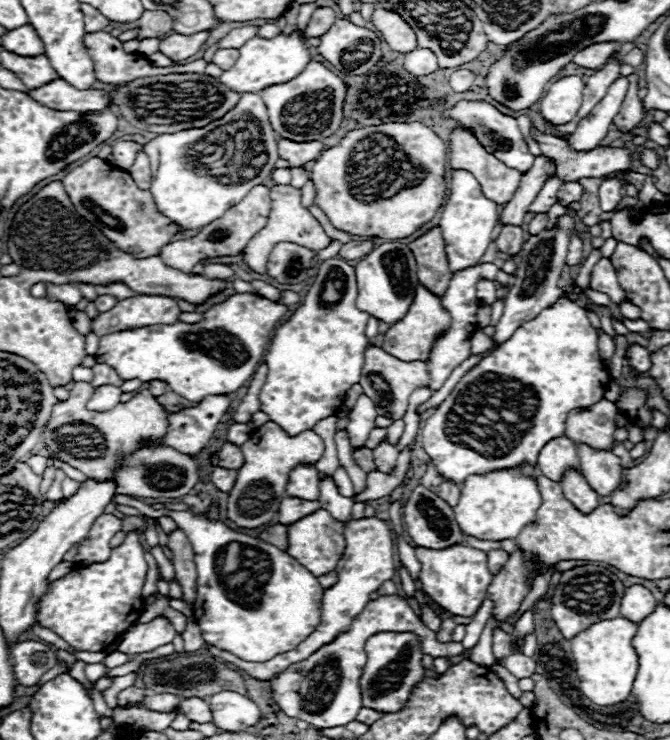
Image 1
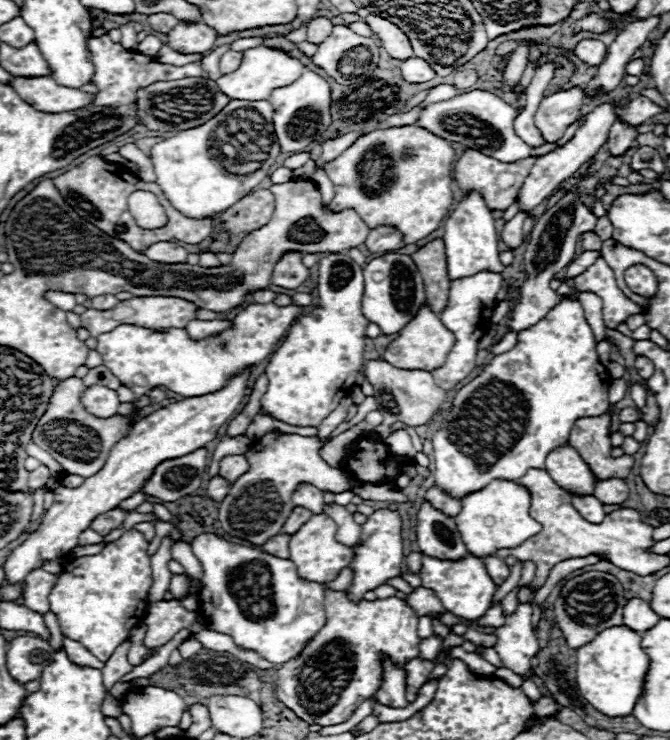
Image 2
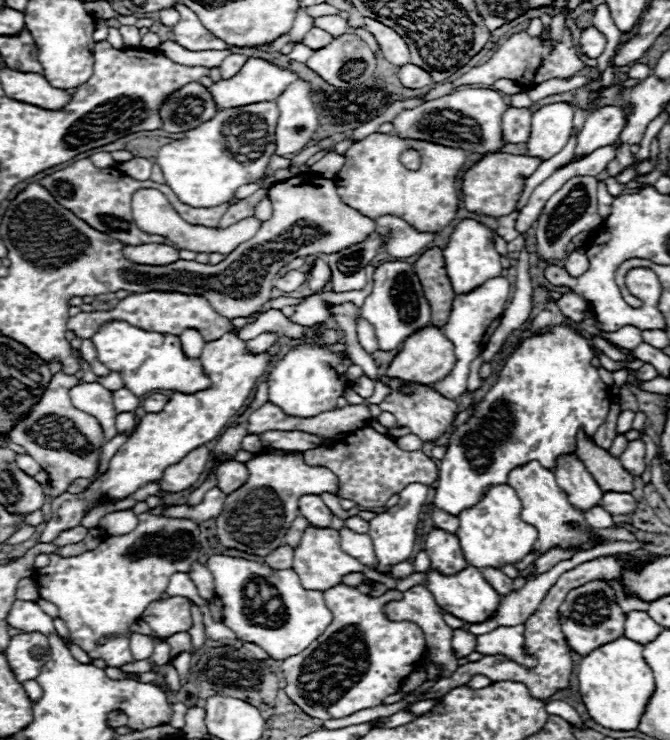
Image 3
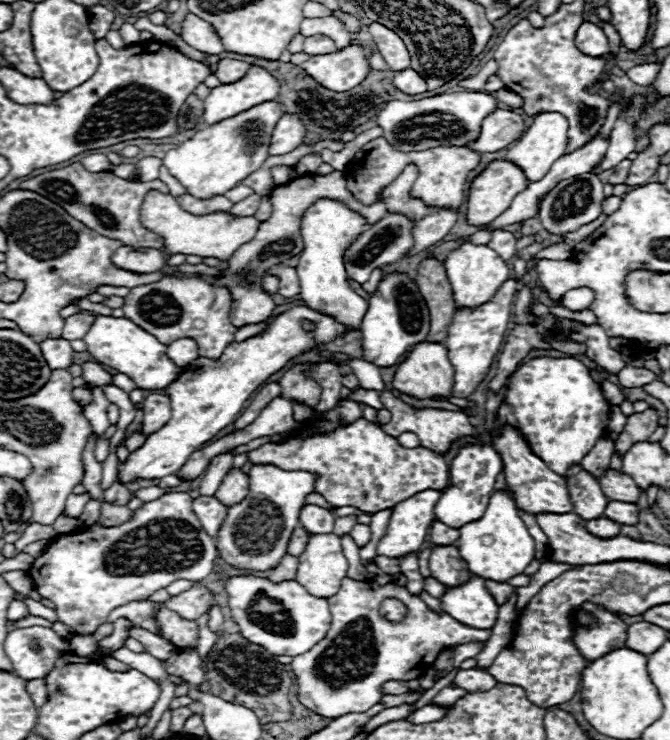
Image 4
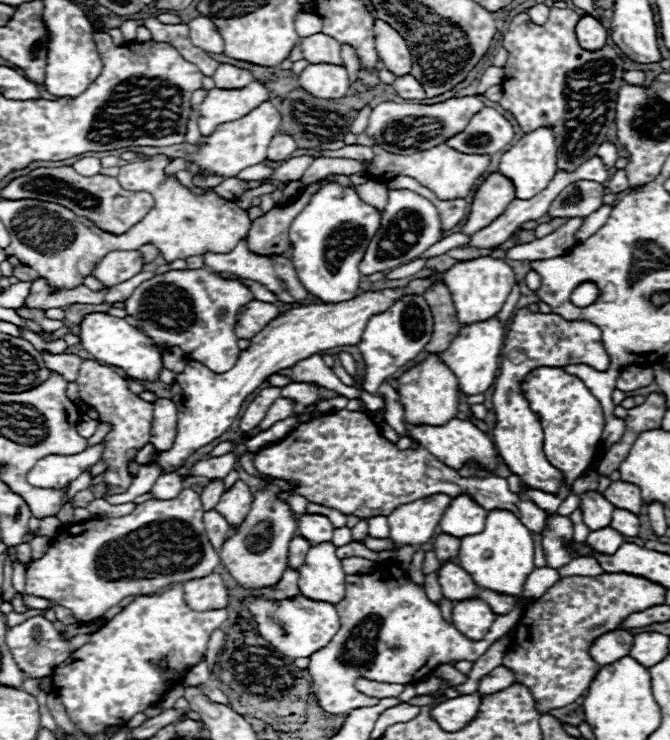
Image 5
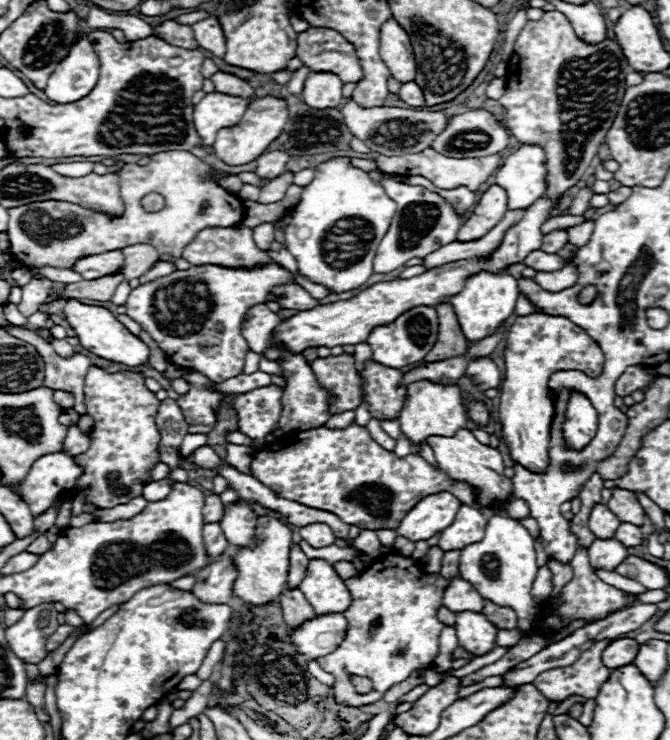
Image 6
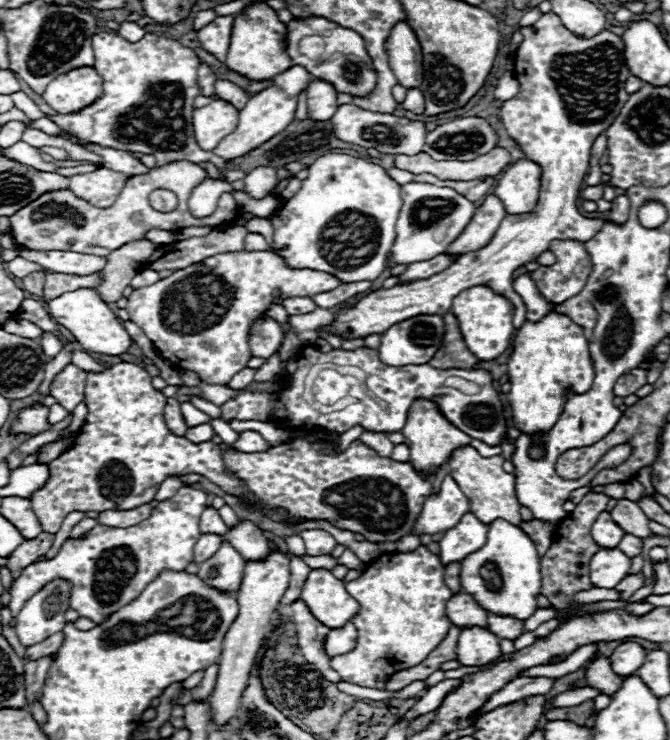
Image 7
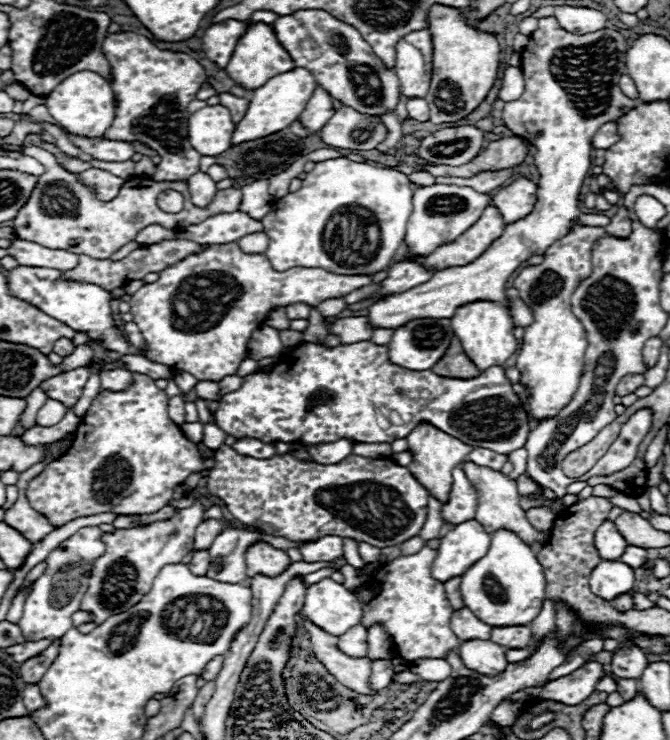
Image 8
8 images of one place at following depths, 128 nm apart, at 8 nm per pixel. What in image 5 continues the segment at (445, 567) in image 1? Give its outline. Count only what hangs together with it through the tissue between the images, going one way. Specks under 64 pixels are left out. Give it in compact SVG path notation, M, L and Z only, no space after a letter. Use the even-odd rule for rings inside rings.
M472 598L472 600L460 600L452 608L452 622L454 626L464 632L464 636L472 640L482 640L484 634L490 630L496 614L484 600Z

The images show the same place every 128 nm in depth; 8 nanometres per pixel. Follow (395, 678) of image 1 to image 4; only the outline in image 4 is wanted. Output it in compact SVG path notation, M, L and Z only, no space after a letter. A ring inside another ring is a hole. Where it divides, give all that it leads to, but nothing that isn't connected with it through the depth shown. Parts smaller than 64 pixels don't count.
M442 688L442 690L434 696L432 704L436 704L436 706L450 706L450 704L454 704L456 698L460 698L460 696L464 696L464 694L466 694L466 692L464 692L462 688Z

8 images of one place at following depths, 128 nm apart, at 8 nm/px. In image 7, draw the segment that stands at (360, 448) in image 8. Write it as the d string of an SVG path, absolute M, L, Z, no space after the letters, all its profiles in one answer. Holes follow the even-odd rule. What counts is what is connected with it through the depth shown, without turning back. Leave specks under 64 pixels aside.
M364 430L360 440L364 444L368 444L370 448L374 448L380 456L390 456L392 454L392 442L382 432L368 432L368 430Z

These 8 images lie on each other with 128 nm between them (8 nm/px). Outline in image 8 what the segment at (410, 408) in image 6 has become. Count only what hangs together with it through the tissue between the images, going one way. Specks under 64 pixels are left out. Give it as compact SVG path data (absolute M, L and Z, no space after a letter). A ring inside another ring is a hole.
M418 424L412 432L412 436L406 438L408 440L408 448L412 452L412 464L408 466L408 470L416 476L416 480L420 480L424 484L424 488L428 488L428 492L432 496L436 496L440 502L448 500L448 492L452 488L452 470L468 456L468 452L472 452L472 446L464 444L462 440L456 440L454 436L448 436L446 432L440 432L440 428L432 426L432 424Z

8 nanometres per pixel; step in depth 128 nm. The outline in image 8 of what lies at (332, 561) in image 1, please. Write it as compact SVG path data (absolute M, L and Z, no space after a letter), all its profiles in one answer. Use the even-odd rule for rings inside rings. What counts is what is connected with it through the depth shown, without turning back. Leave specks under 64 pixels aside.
M322 578L306 590L302 612L310 622L334 636L342 636L348 628L360 624L364 614L362 602L332 578Z

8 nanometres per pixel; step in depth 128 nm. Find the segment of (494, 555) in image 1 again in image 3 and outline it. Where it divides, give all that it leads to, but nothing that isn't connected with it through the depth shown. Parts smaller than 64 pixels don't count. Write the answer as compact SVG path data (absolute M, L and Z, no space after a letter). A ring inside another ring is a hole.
M482 568L482 572L484 572L484 578L492 584L492 588L496 588L500 596L512 590L512 578L508 578L500 568Z

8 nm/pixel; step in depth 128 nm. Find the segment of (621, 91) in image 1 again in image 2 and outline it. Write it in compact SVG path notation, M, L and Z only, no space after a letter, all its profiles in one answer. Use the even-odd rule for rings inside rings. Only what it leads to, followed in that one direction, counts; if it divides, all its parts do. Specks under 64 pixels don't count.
M572 86L568 90L560 90L542 98L536 110L536 128L540 130L546 142L558 142L566 128L580 120L580 110L584 104L584 90L580 86ZM604 102L600 106L596 106L592 112L588 112L584 116L584 122L582 126L576 130L574 138L568 140L564 146L558 146L554 150L550 150L548 154L542 154L538 156L536 164L532 166L532 172L526 176L520 192L518 192L518 198L516 198L516 204L520 206L520 210L532 210L536 208L540 202L544 202L560 182L564 182L566 178L570 178L582 164L586 164L598 150L600 146L608 140L608 132L616 120L616 110L614 110L616 102Z

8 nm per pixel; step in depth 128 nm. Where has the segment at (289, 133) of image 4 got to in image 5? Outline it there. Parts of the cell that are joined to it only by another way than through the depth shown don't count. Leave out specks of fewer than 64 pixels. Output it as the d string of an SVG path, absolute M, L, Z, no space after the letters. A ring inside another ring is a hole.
M278 132L272 138L272 144L268 148L268 160L272 160L272 162L284 162L284 160L292 158L294 150L296 150L296 142L292 140L292 136Z

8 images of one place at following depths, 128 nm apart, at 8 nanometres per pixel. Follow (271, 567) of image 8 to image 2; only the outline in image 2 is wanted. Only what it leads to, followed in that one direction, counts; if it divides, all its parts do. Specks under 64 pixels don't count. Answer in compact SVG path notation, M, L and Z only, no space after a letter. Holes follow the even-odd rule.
M244 454L224 456L220 460L220 476L224 476L228 482L234 482L236 476L242 476L246 470L248 470L248 462Z

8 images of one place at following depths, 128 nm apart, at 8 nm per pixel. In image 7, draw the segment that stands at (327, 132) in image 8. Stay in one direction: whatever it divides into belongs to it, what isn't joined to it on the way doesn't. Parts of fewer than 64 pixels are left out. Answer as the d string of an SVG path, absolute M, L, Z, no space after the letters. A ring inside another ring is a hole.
M342 104L338 106L336 114L332 116L332 124L334 124L334 132L340 140L344 142L352 142L364 148L376 148L380 154L412 154L412 152L422 152L424 140L426 140L426 124L418 122L418 120L408 120L408 118L400 118L394 114L382 114L382 112L370 112L364 110L356 104Z

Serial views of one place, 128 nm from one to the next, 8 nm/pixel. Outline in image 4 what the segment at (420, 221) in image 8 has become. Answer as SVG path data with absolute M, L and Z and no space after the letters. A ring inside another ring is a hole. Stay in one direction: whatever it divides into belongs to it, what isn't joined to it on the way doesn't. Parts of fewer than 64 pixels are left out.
M390 214L384 220L376 222L374 226L366 228L362 232L362 236L348 246L348 250L344 252L344 268L346 268L346 276L358 284L364 284L370 276L370 272L374 268L380 268L384 264L392 264L396 260L402 258L404 252L408 252L408 248L412 246L412 222L406 216L400 214Z

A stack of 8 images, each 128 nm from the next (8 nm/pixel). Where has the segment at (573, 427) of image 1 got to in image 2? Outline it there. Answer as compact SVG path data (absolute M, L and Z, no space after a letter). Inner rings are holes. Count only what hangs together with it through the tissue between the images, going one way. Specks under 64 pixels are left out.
M604 412L594 418L580 418L576 420L570 432L570 446L578 450L578 454L586 460L590 470L600 478L606 480L610 476L626 478L632 466L618 466L618 460L610 456L610 434L612 414Z

